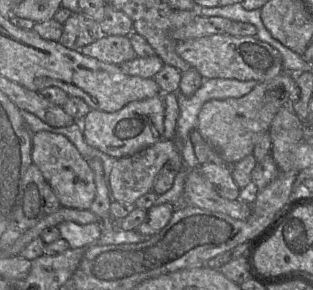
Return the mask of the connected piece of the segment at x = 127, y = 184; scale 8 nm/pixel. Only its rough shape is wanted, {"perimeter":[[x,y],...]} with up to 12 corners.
{"perimeter":[[174,140],[118,158],[109,176],[113,199],[134,204],[157,174],[181,158]]}

